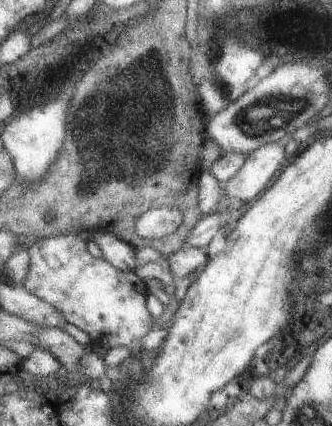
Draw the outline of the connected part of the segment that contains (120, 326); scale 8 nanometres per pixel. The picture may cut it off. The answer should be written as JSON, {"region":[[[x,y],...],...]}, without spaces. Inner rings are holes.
{"region":[[[73,234],[37,239],[28,247],[27,272],[21,286],[53,306],[65,323],[86,332],[90,344],[106,349],[123,346],[135,356],[141,339],[155,322],[145,306],[149,294],[146,284],[133,270],[122,271],[103,258],[89,256],[85,246],[85,240]]]}

